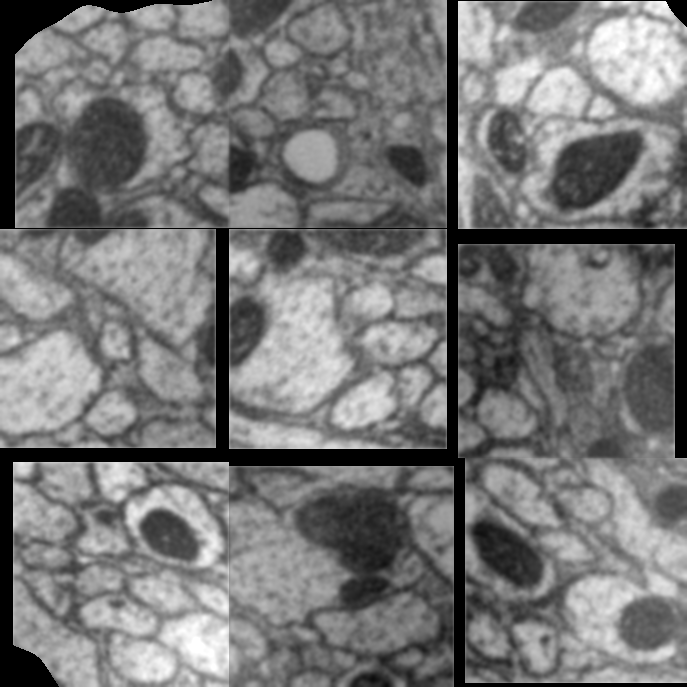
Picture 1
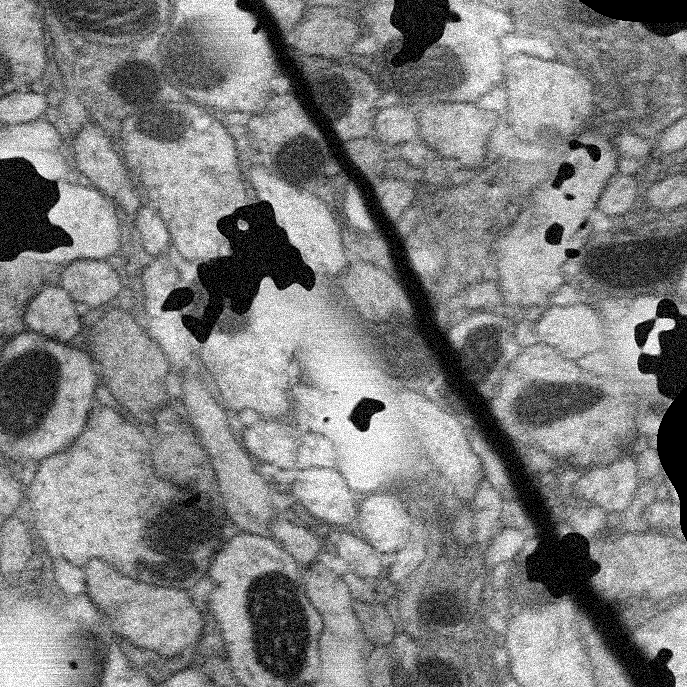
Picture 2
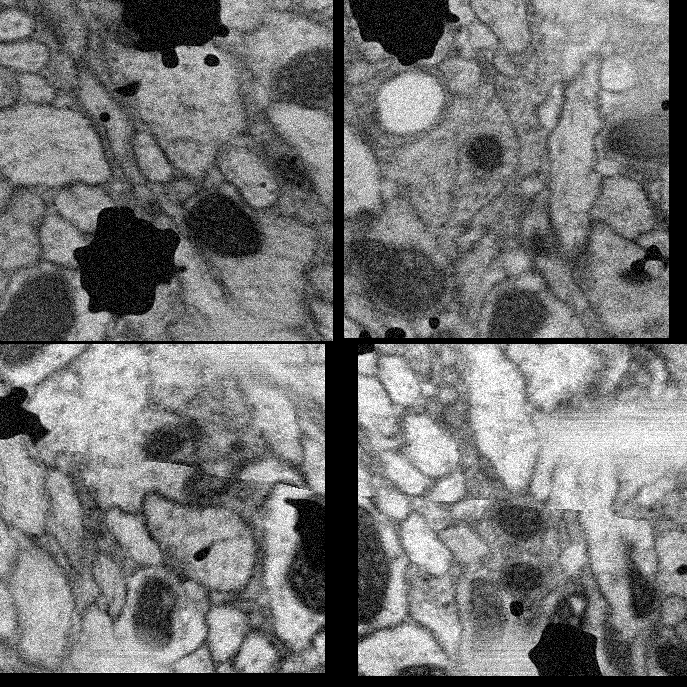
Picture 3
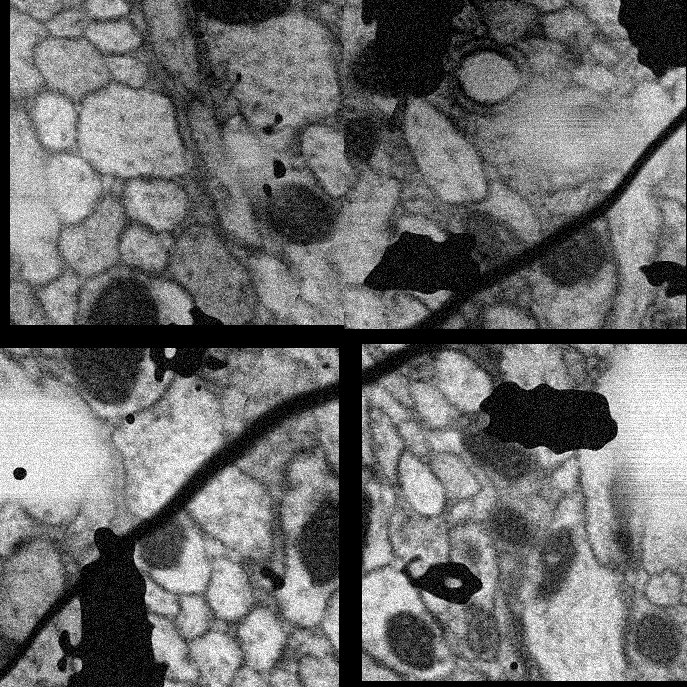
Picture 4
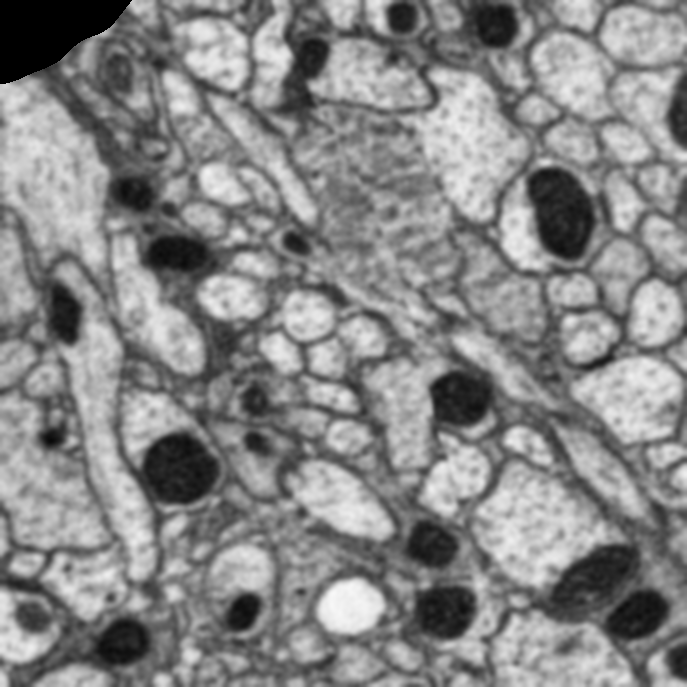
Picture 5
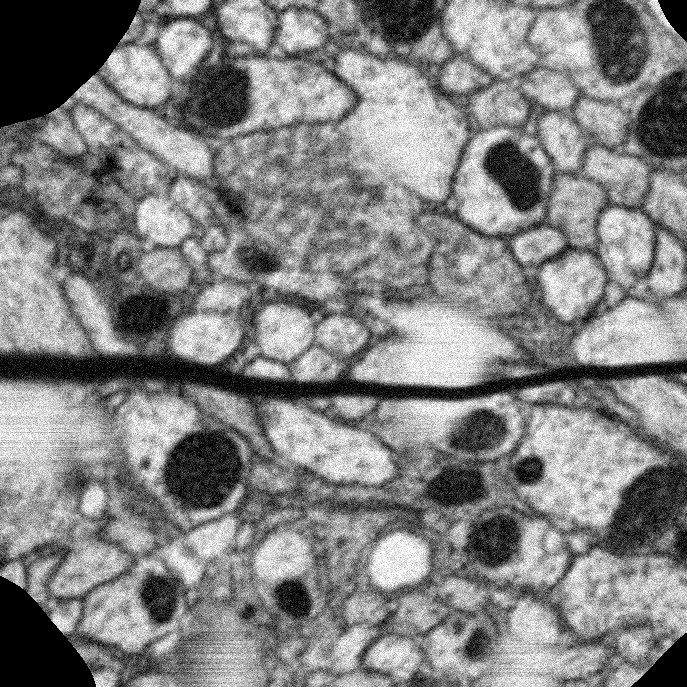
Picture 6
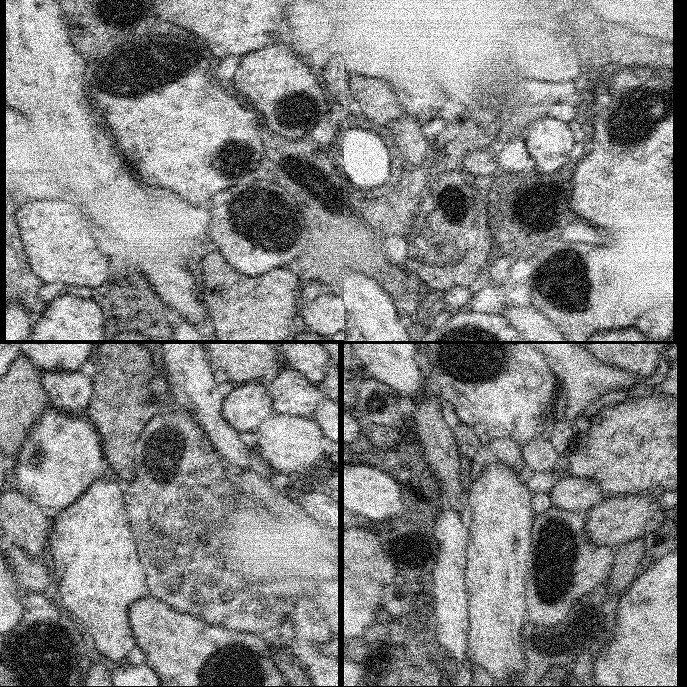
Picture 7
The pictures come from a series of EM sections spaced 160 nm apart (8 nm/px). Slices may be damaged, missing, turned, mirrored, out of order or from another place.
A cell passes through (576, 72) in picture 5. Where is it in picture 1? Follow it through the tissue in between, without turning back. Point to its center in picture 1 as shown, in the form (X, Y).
(209, 642)

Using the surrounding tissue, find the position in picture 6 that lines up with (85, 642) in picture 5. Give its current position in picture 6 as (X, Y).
(151, 674)

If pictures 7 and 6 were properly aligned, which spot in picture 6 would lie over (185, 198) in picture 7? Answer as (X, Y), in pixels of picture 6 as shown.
(551, 410)

